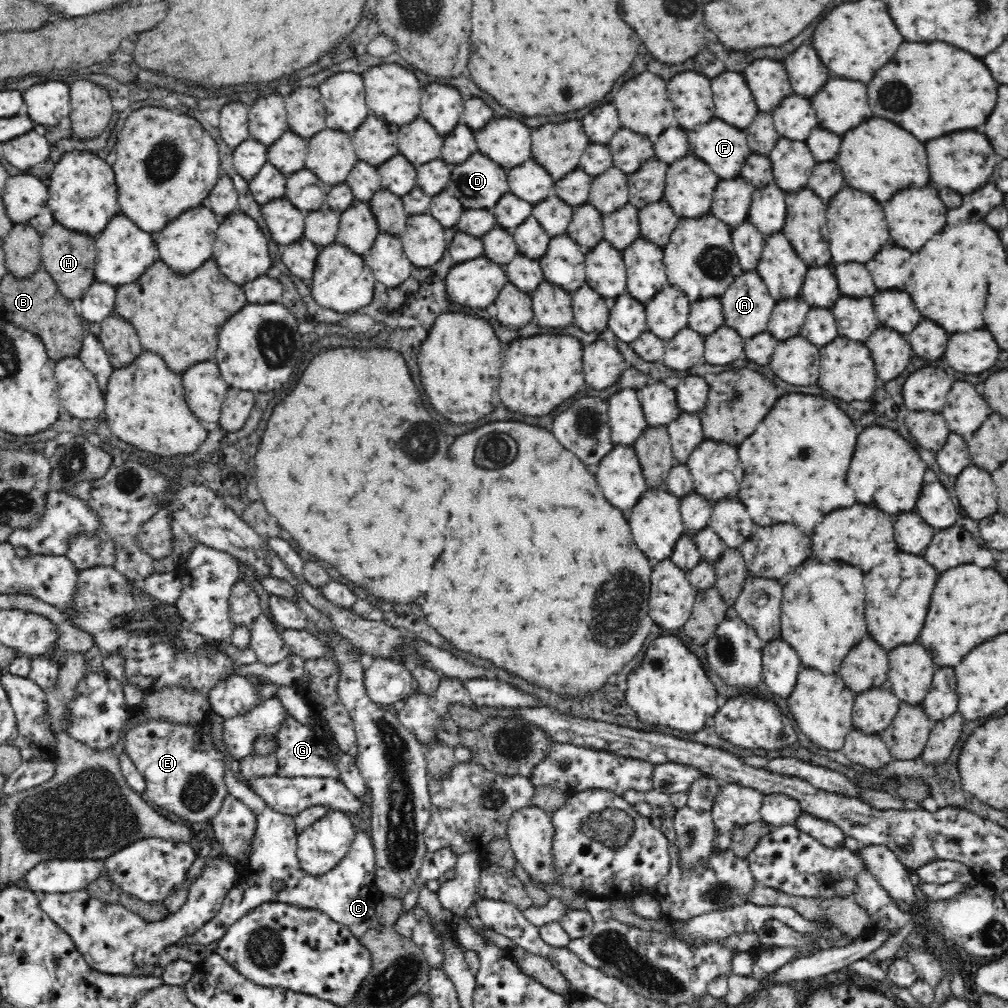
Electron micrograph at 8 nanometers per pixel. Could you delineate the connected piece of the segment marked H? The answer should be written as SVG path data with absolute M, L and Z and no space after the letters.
M56 222L41 235L41 264L45 271L51 276L53 282L58 288L64 299L73 301L74 299L84 297L90 286L95 281L95 272L93 264L97 248L95 239L90 236L76 236L74 232L64 232Z

